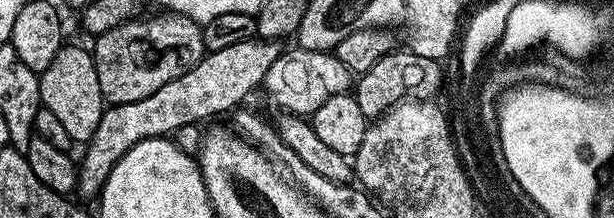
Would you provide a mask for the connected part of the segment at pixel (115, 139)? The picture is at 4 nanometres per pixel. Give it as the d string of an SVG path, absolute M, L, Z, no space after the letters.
M256 37L237 41L237 45L229 45L229 49L204 54L203 60L189 69L189 73L181 73L181 77L177 77L177 81L169 81L169 85L161 85L157 93L149 93L149 97L141 97L141 101L108 106L101 121L97 121L93 137L82 148L83 160L80 158L77 163L78 194L94 200L102 191L113 165L117 165L117 161L121 161L133 145L146 139L170 136L181 129L181 125L199 125L202 119L234 112L242 104L239 102L258 83L260 86L266 80L269 69L273 69L273 61L277 61L280 53L280 44L270 39Z

